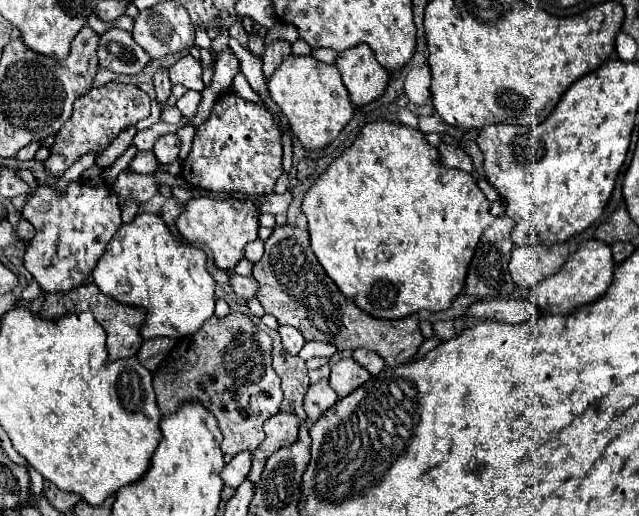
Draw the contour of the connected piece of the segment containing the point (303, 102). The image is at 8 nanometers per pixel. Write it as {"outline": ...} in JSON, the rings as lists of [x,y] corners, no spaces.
{"outline":[[[291,54],[285,58],[269,78],[269,94],[289,118],[291,132],[305,150],[327,146],[353,118],[353,104],[349,100],[349,92],[345,92],[345,86],[341,84],[339,68],[335,64],[317,62],[313,56]]]}

